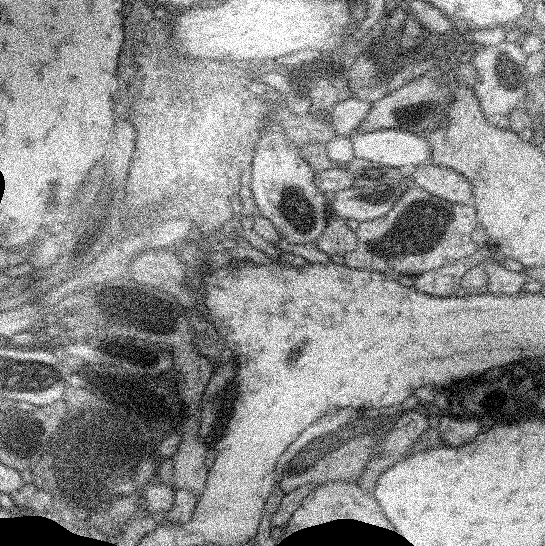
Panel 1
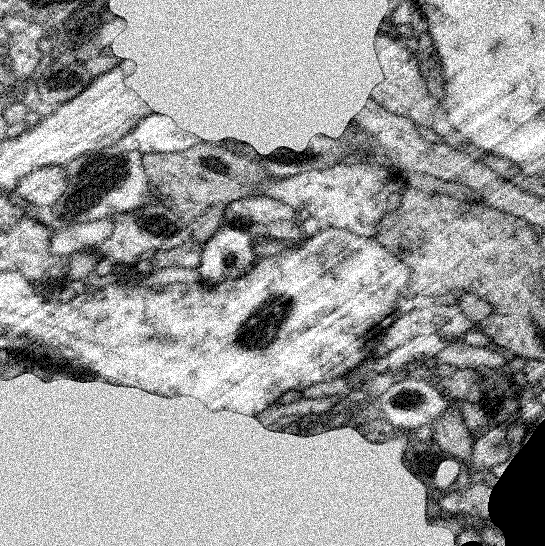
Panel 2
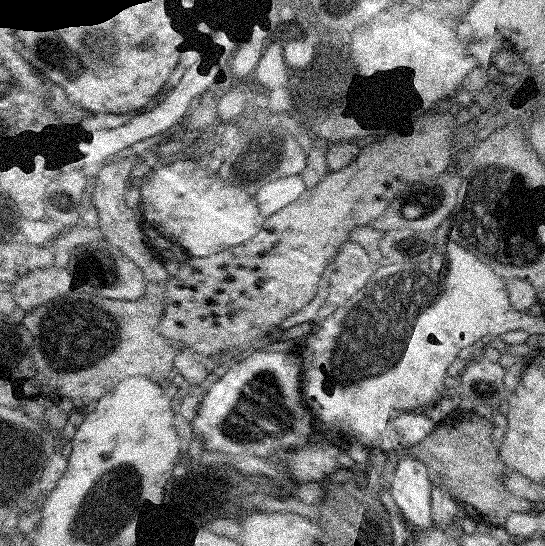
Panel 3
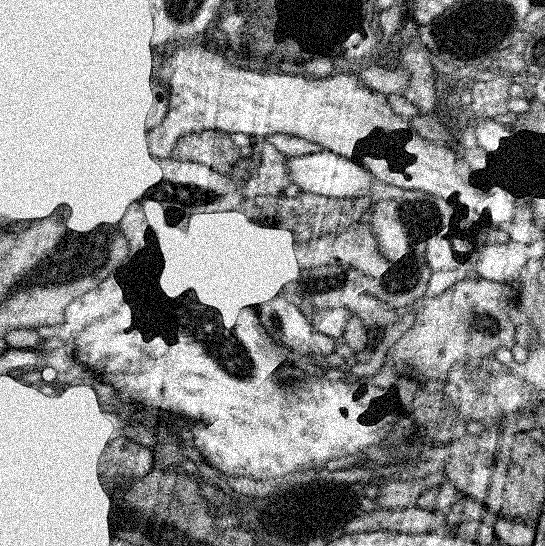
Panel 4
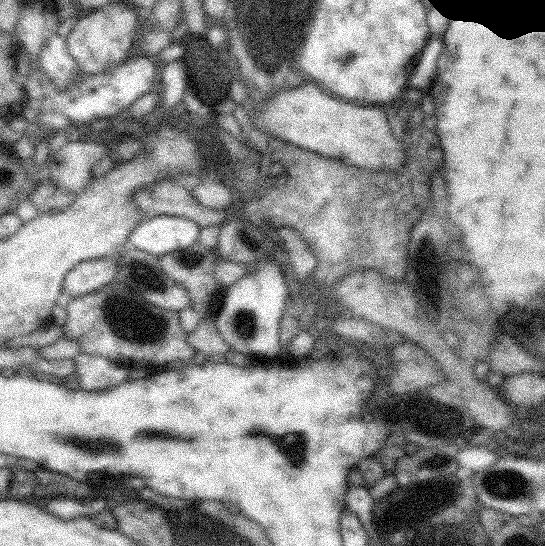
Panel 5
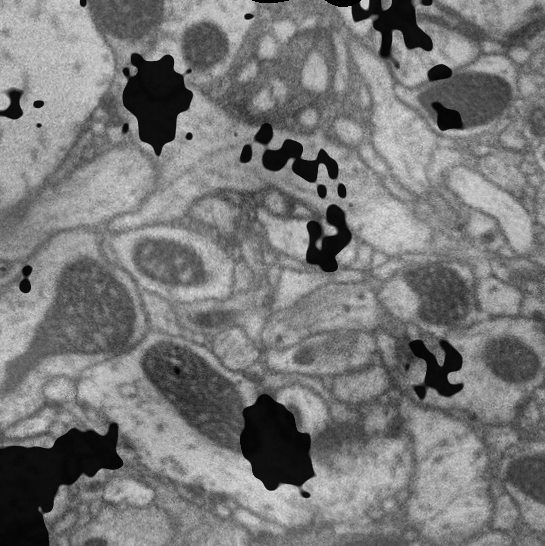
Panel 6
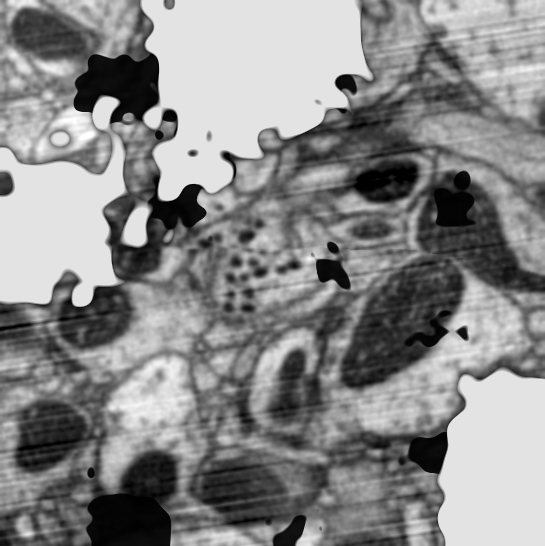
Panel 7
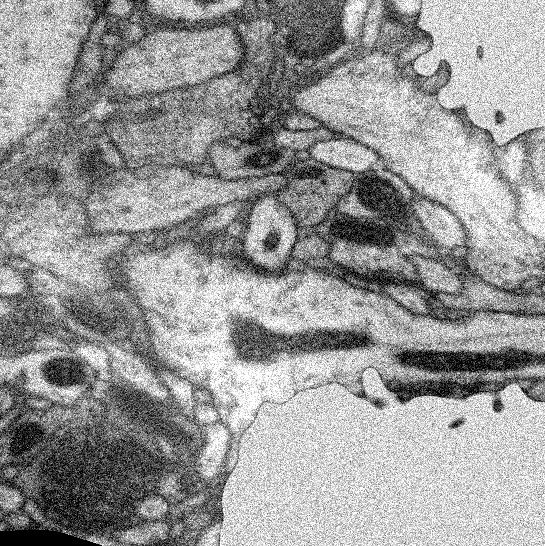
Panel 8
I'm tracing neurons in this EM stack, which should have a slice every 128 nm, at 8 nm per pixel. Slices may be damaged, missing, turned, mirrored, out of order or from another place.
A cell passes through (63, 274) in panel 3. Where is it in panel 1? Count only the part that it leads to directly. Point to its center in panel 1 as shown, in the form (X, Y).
(444, 183)

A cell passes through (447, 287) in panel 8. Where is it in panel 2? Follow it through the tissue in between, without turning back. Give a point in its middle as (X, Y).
(62, 242)

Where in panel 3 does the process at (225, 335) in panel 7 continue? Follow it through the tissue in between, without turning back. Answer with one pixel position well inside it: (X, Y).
(195, 370)

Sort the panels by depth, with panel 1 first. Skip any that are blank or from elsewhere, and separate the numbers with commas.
1, 5, 8, 2, 4, 6, 7, 3

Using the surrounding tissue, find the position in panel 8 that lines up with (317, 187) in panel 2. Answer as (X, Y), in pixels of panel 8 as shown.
(194, 186)

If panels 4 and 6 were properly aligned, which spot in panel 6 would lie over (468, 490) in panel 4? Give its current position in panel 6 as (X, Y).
(514, 513)

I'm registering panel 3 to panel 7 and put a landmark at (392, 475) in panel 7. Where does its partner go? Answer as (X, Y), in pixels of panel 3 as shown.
(386, 448)

